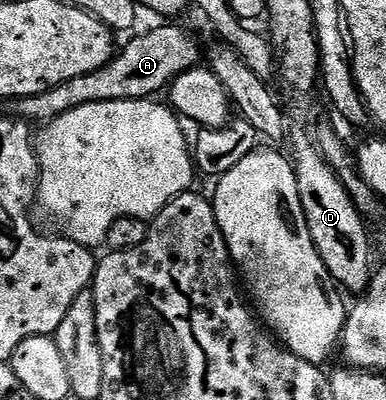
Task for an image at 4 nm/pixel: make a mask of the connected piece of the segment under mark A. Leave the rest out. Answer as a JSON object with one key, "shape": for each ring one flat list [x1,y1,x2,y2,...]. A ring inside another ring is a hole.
{"shape":[[163,25,160,29,153,29,152,32,143,30,137,35,133,36,135,39,123,51,121,48,114,58,100,69,92,73,80,73,80,77,72,77,72,81,64,81,44,93,17,100,17,114,27,121,45,125,58,115,80,109,80,105,148,99,157,96,157,91,165,92,174,80,193,71,203,62,204,47,202,51,201,45,182,27]]}

